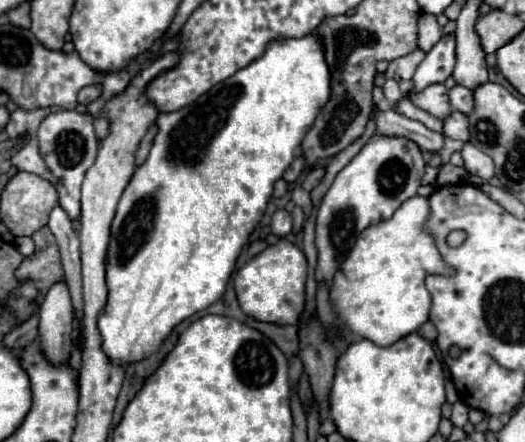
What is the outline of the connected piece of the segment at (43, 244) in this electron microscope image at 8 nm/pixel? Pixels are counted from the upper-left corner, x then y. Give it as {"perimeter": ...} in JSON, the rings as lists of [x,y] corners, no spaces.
{"perimeter":[[[42,227],[38,233],[34,233],[32,241],[36,245],[36,251],[20,263],[20,267],[16,269],[16,279],[32,281],[40,289],[40,295],[36,297],[36,305],[40,307],[48,289],[64,279],[64,269],[56,239],[48,227]]]}

